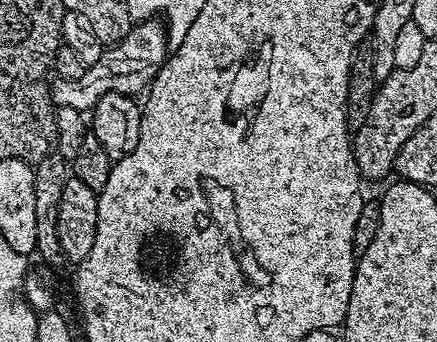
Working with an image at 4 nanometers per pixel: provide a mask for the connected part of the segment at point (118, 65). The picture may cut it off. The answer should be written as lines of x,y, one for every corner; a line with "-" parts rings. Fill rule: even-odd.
157,19
139,21
131,27
130,32
119,44
105,49
98,61
89,65
80,78
55,77
50,84
51,99
61,109
64,107
89,111
104,94
111,91
120,91
133,96
140,90
144,94
149,93
150,83
166,63
167,55
168,41
165,27

